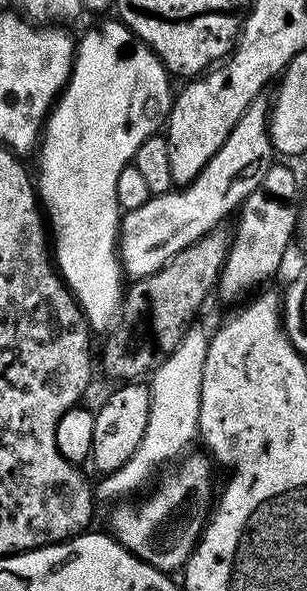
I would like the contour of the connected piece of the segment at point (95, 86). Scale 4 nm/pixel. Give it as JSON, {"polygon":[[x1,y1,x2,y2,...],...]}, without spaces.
{"polygon":[[111,17,88,28,82,39,80,35,70,78,40,132,36,194,52,232,52,257,95,332,105,332,115,322,124,298,124,272,116,250,120,230,116,177,145,139,159,134,165,124,172,106,170,82,172,76,157,55]]}

